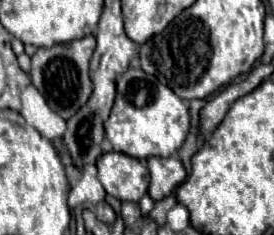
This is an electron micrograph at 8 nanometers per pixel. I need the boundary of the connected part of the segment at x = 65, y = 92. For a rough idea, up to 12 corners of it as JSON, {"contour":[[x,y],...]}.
{"contour":[[87,36],[31,58],[31,82],[69,120],[91,96]]}

